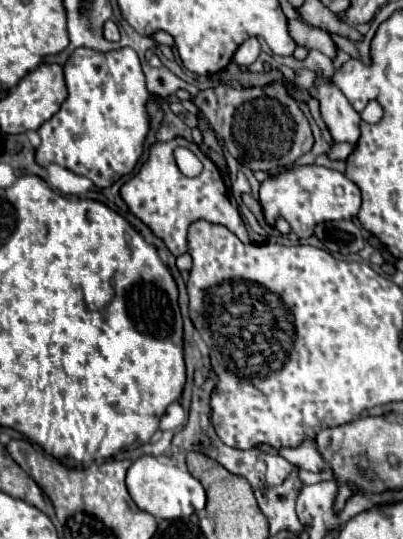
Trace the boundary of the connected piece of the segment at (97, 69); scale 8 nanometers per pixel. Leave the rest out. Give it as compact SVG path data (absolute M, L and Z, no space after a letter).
M76 49L64 65L68 99L60 111L40 129L40 147L36 163L48 167L56 163L82 177L88 177L96 187L104 189L130 175L144 153L144 141L150 131L146 111L148 89L146 79L134 49L100 53L94 49Z

